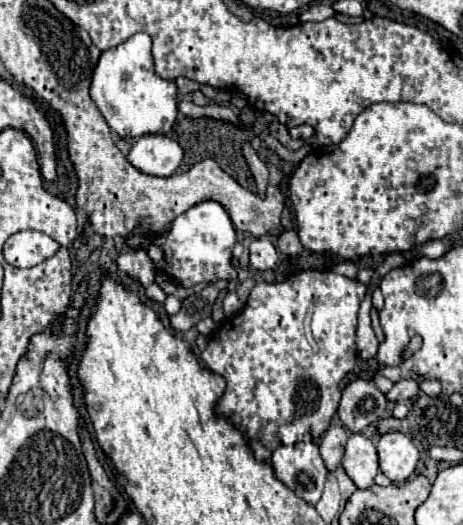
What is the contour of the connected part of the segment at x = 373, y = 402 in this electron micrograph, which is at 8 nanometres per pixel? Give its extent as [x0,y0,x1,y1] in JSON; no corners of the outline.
[339,380,387,432]

